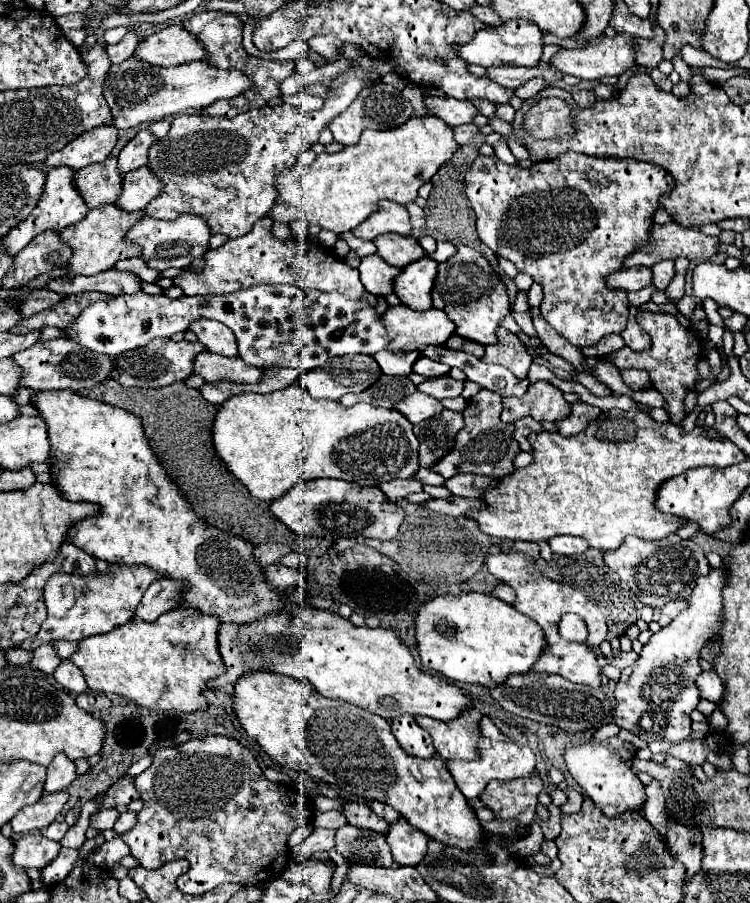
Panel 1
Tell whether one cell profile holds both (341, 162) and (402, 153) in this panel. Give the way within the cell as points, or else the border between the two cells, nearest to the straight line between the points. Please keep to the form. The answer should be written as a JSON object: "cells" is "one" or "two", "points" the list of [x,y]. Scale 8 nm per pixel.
{"cells":"one","points":[[372,158]]}

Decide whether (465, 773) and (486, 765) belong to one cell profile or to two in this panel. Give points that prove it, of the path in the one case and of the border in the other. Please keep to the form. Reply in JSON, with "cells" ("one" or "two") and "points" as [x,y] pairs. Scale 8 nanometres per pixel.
{"cells":"one","points":[[463,772]]}

